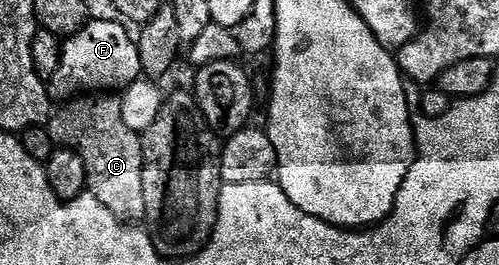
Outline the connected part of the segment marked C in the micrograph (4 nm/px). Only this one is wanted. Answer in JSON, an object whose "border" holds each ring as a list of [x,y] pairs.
{"border":[[[111,92],[80,96],[60,105],[49,123],[51,139],[60,147],[75,150],[85,160],[87,190],[124,224],[146,219],[143,183],[143,140],[140,131],[125,124],[121,116],[122,97]]]}

